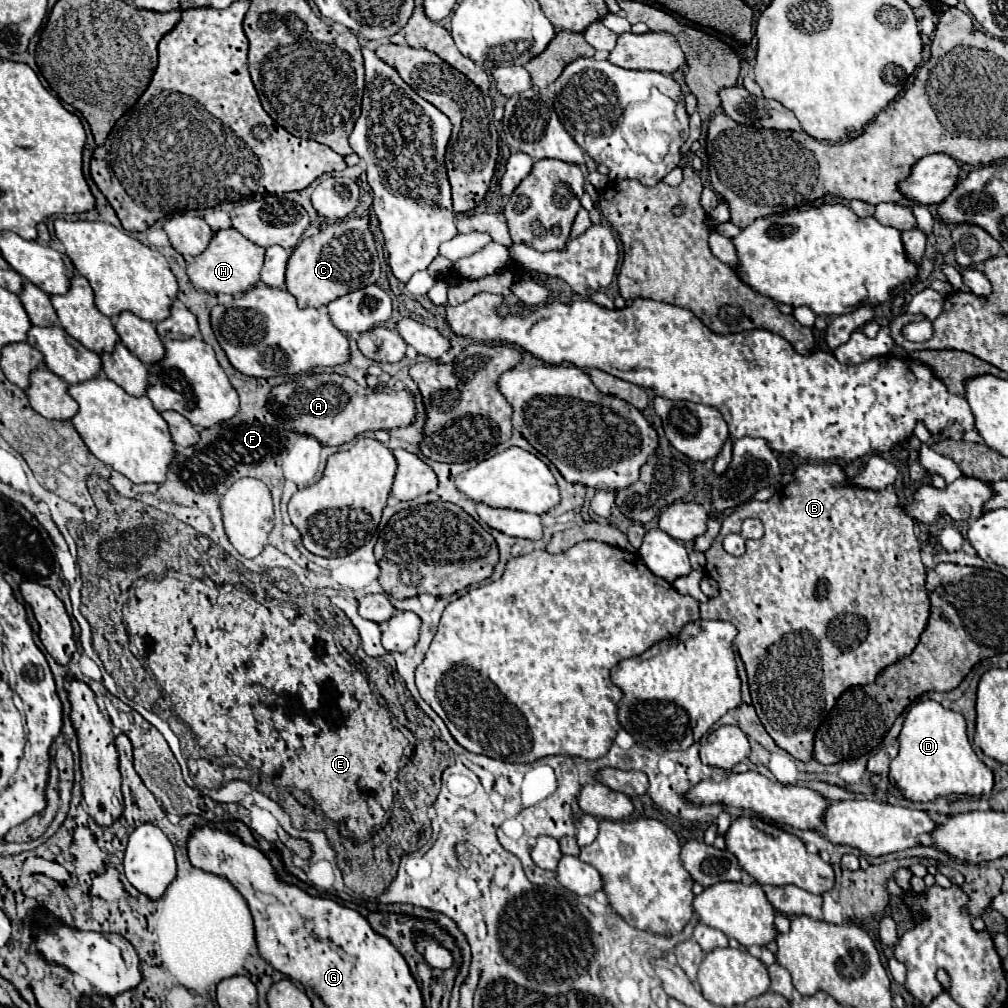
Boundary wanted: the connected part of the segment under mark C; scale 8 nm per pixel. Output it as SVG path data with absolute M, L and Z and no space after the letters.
M359 216L359 218L347 218L343 222L331 224L323 228L317 236L305 238L299 242L299 246L291 252L289 262L287 262L287 272L285 272L285 284L287 292L297 298L297 304L301 308L321 308L353 290L361 290L369 284L375 284L379 280L379 258L375 250L375 238L369 226L369 218Z

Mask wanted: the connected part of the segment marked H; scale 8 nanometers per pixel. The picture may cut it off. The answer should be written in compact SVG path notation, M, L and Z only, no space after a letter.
M235 228L219 230L211 238L209 246L193 260L187 262L187 274L189 282L203 292L213 294L237 294L247 292L259 282L259 272L263 266L265 248L249 242L245 236L241 236Z

